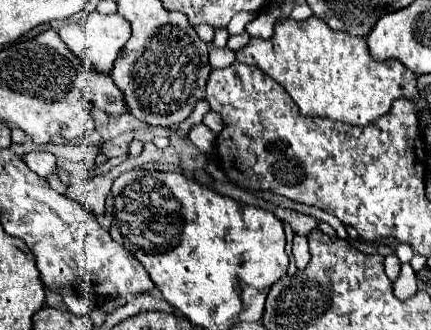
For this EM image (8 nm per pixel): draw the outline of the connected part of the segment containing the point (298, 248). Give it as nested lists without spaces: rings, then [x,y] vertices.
[[[294,236],[292,238],[292,256],[296,262],[298,270],[304,270],[310,262],[310,252],[308,252],[308,240],[304,236]]]

